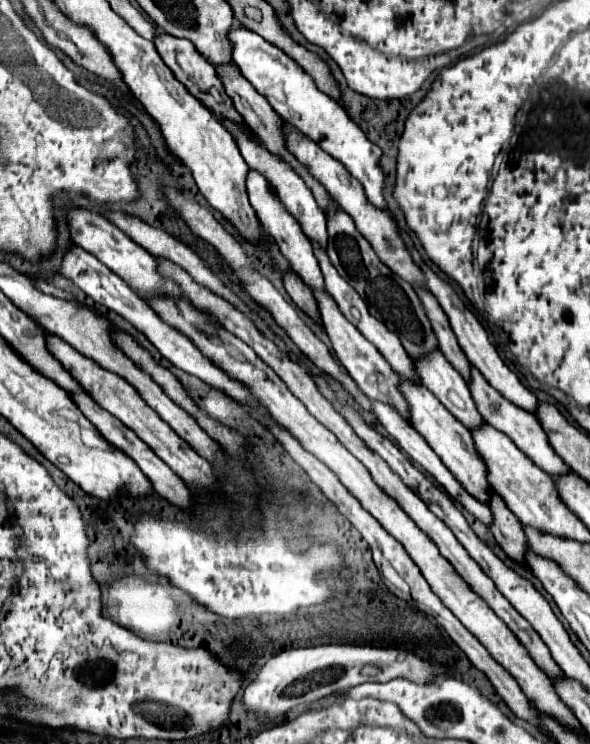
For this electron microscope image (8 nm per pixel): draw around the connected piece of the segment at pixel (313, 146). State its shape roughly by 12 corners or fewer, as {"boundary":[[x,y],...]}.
{"boundary":[[283,123],[287,151],[353,217],[379,259],[423,283],[397,225],[339,161]]}

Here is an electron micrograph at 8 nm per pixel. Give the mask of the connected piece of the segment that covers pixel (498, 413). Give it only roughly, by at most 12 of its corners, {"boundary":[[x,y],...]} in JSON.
{"boundary":[[477,367],[469,391],[479,415],[549,475],[569,473],[535,415],[503,399]]}

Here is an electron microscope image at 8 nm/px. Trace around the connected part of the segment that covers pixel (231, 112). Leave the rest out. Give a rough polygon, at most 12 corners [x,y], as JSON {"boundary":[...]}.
{"boundary":[[161,31],[155,47],[215,117],[243,125],[215,69],[187,39]]}

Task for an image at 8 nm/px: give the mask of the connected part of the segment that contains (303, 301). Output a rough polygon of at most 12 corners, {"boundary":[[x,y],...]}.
{"boundary":[[293,273],[283,277],[285,291],[315,321],[317,303],[309,287]]}

